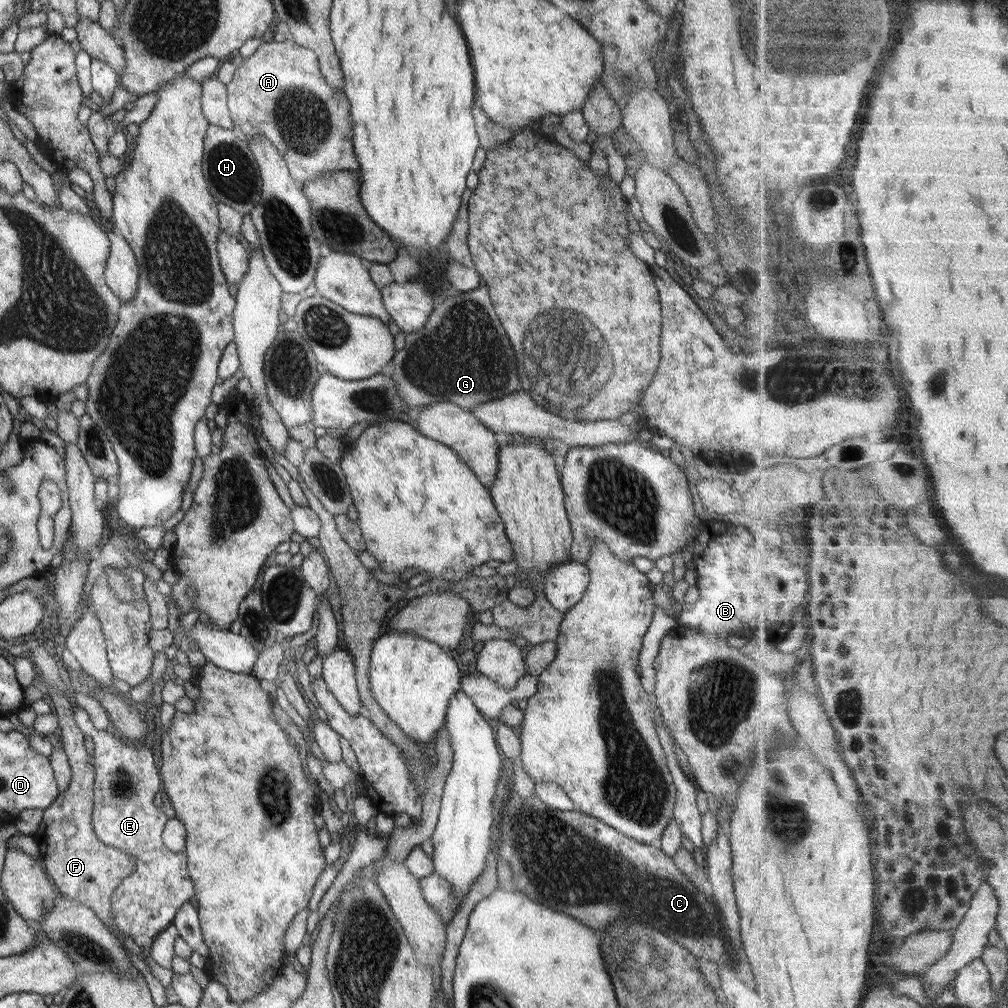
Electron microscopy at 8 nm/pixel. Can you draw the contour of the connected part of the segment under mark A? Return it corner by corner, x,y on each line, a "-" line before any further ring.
293,40
261,42
253,54
242,59
232,76
226,84
226,107
232,123
248,138
256,134
264,136
285,161
292,179
298,185
326,172
360,169
352,145
350,104
342,91
333,91
327,86
312,50
295,44

